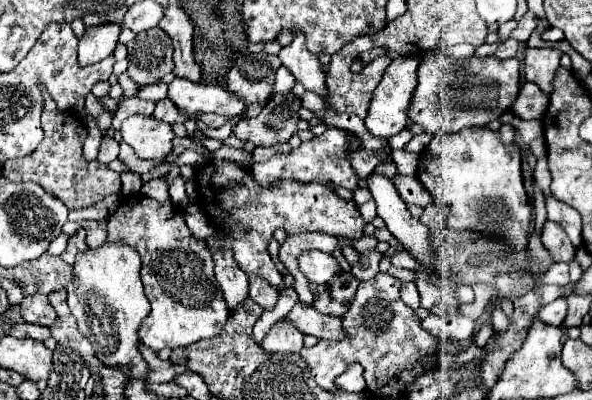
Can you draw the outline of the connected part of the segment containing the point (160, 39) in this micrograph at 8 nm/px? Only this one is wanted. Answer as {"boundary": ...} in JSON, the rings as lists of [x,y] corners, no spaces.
{"boundary":[[[152,27],[148,31],[138,33],[128,43],[128,75],[140,87],[158,83],[160,77],[172,73],[172,41],[160,29]]]}

